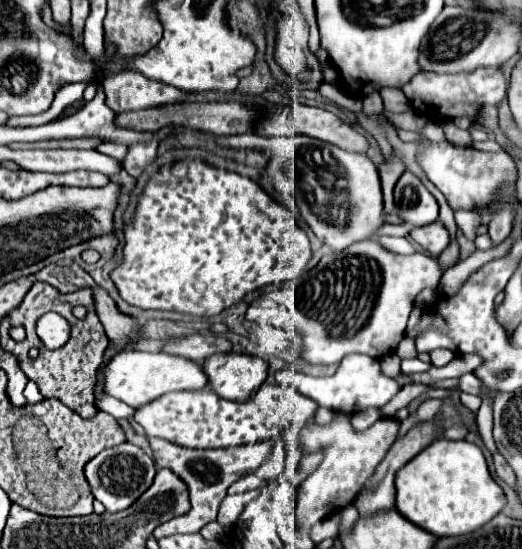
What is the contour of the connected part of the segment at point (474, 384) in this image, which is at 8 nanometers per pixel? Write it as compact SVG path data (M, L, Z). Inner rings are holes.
M465 373L465 375L459 377L459 389L465 391L465 393L473 393L473 395L481 395L483 393L483 385L473 373Z

